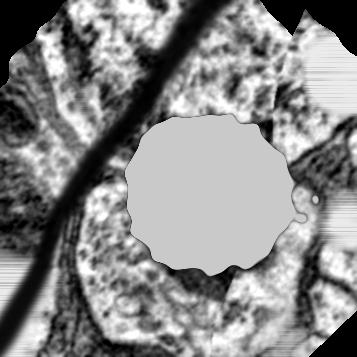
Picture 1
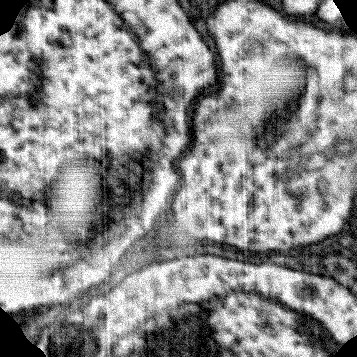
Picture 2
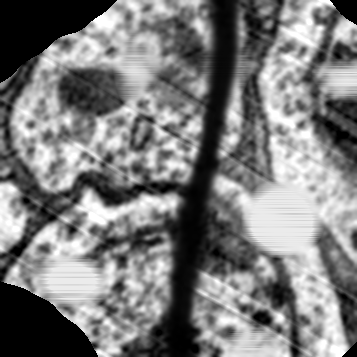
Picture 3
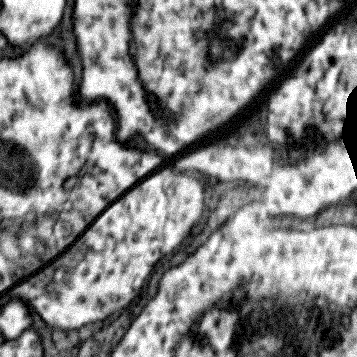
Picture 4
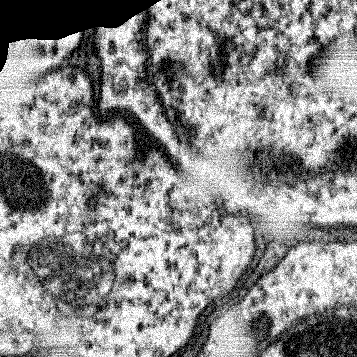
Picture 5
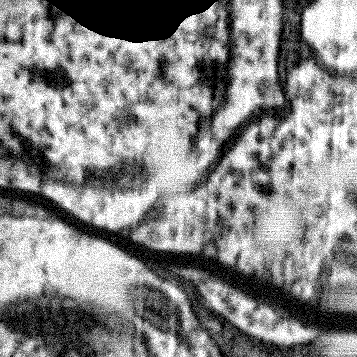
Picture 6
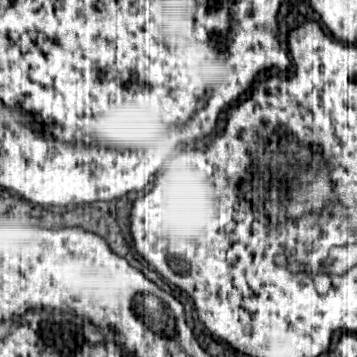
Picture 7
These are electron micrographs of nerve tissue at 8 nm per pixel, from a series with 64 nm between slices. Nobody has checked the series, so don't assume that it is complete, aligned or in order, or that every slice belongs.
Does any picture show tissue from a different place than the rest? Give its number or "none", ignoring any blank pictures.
none

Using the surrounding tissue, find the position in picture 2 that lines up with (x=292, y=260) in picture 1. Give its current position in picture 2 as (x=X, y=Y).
(x=296, y=49)

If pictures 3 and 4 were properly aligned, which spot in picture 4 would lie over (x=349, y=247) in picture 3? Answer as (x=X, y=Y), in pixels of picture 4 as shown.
(x=334, y=232)

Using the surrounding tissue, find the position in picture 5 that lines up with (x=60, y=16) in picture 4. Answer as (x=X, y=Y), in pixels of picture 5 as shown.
(x=76, y=46)

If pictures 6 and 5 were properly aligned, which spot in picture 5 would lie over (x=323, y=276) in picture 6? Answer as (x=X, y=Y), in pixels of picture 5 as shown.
(x=62, y=260)

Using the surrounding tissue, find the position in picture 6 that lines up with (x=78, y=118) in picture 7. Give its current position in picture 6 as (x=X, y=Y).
(x=69, y=146)

